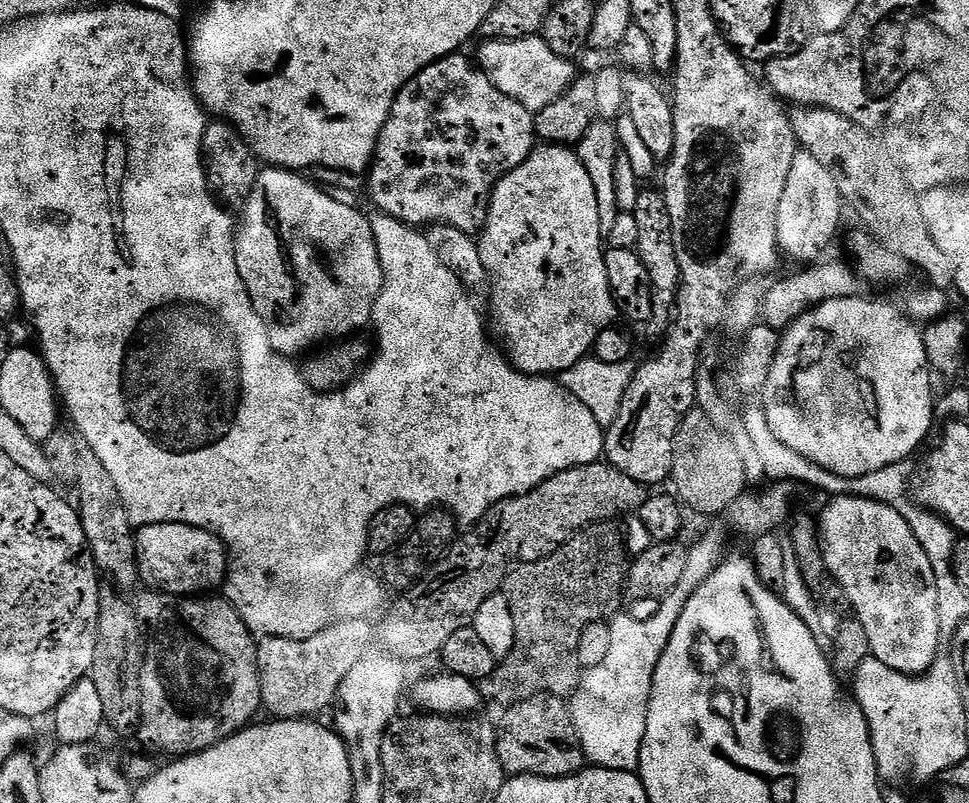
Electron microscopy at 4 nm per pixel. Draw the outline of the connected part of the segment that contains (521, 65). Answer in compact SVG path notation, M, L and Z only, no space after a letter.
M543 35L527 36L521 40L488 38L483 43L480 48L480 60L478 59L479 67L492 77L494 86L498 86L502 94L514 98L533 114L550 106L550 102L561 96L578 75L578 69L572 65L575 63L569 57L554 54L554 50L546 46Z

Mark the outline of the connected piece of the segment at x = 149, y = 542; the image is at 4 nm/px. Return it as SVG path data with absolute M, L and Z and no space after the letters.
M145 524L136 532L136 561L140 571L140 580L149 589L162 592L165 596L195 597L208 594L211 588L219 589L228 575L228 550L214 534L201 528L185 524Z

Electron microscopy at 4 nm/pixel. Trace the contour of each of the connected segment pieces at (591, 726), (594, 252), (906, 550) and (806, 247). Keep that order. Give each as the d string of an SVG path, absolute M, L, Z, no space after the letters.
M718 524L712 527L696 545L691 545L688 548L686 587L676 588L663 597L653 607L657 608L645 620L639 620L636 616L624 616L625 614L617 614L612 617L608 624L608 629L610 630L610 650L606 653L606 658L602 658L602 662L598 662L593 668L583 669L580 686L570 697L572 721L584 751L585 761L589 765L618 770L619 772L636 772L639 769L642 742L646 738L646 714L650 706L654 670L670 642L670 634L674 634L674 626L678 626L678 618L686 606L690 593L698 590L698 586L702 586L702 582L706 582L706 578L720 565L720 561L724 559L728 550L726 549L727 538L727 528L722 524Z
M544 144L532 149L532 153L527 156L512 172L507 172L498 183L496 189L492 192L492 205L488 207L488 221L484 224L484 231L479 233L478 239L480 241L480 253L482 254L482 263L486 265L488 271L488 282L490 285L490 293L492 292L492 308L496 311L496 320L500 323L500 328L504 331L504 344L506 355L512 365L517 368L519 372L524 372L527 376L552 376L567 370L570 366L574 366L578 361L585 359L592 351L592 344L598 338L598 334L602 329L615 325L617 323L618 309L616 307L616 300L612 297L610 290L610 282L608 281L608 271L606 270L606 262L604 261L604 254L606 251L606 236L600 232L599 218L598 218L598 201L597 195L594 192L594 185L590 180L590 175L586 172L586 166L579 160L577 153L571 147L561 146L559 144Z
M840 494L824 510L818 520L820 555L827 575L844 592L855 619L866 626L866 638L870 638L870 653L878 662L890 666L890 670L915 676L927 672L941 651L940 623L938 622L938 590L930 558L915 538L904 518L888 504L860 496Z
M800 150L793 155L790 162L790 178L786 178L786 190L782 190L782 198L778 202L778 214L776 215L776 237L780 243L781 253L792 260L808 260L816 262L821 259L820 252L828 248L828 243L836 236L840 228L840 208L842 201L838 182L834 182L834 174L814 158L814 154Z

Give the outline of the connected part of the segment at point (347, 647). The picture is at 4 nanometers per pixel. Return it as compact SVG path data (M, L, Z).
M336 620L310 638L263 637L256 645L263 711L278 720L303 720L319 717L323 708L331 709L346 674L365 659L368 639L374 636L370 625L368 620Z

